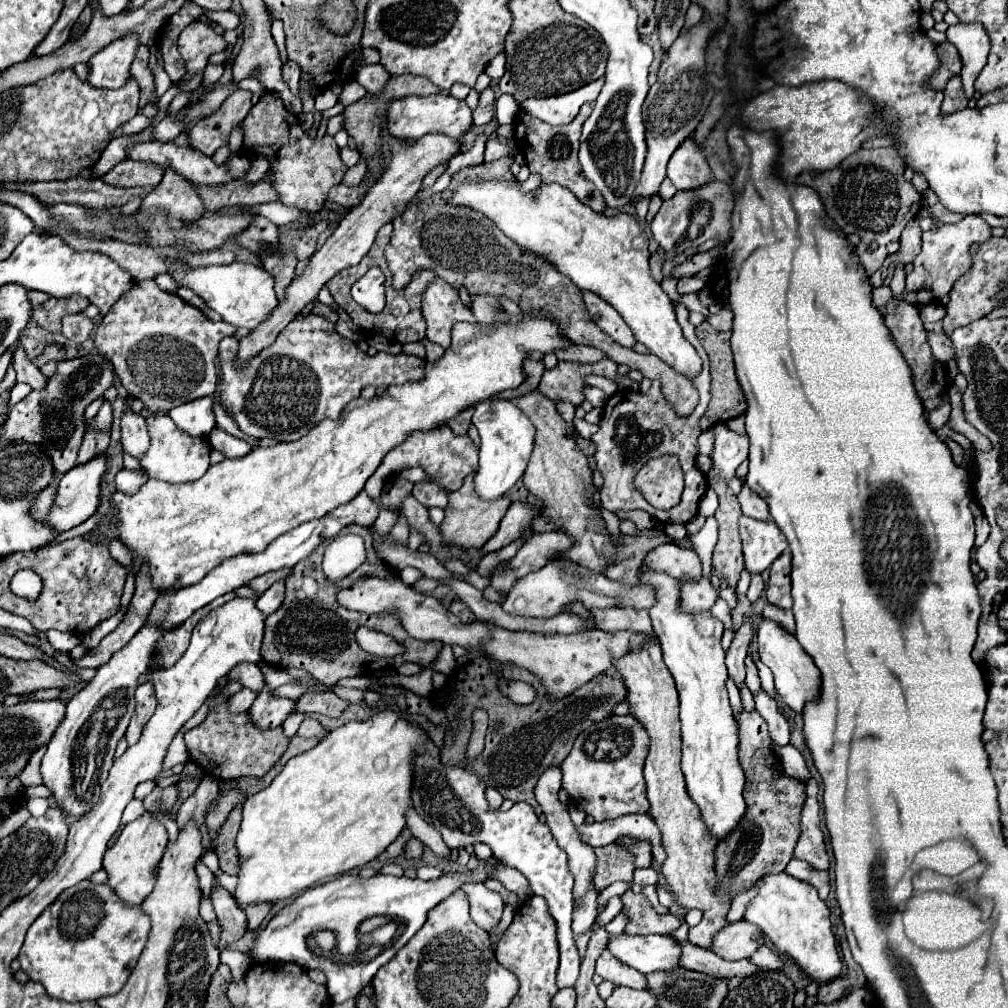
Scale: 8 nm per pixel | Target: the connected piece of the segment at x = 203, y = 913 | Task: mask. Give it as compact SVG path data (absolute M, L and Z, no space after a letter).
M205 896L201 897L200 904L200 916L205 920L205 922L209 923L216 919L216 914L214 912L214 908L210 898Z

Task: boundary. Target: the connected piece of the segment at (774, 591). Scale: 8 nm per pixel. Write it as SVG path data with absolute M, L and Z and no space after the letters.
M785 550L771 566L769 588L767 588L769 604L775 604L783 610L791 610L791 552Z

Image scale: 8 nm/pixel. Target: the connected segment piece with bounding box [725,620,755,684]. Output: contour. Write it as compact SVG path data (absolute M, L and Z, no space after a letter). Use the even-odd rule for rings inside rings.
M751 620L741 624L741 628L737 630L737 634L735 634L733 642L731 642L731 648L727 652L725 664L727 664L729 676L735 680L735 684L745 682L745 664L743 664L743 660L745 660L745 656L749 652L749 644L751 644L753 632L755 632L755 628L753 628Z

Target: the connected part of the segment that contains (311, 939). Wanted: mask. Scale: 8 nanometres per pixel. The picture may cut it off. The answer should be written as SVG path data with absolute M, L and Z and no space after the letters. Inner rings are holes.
M493 860L493 864L483 864L479 866L477 870L469 872L469 874L461 874L461 872L449 872L449 874L443 874L439 880L411 880L411 878L395 878L395 876L385 876L385 874L375 874L373 878L361 878L361 876L355 876L355 874L343 874L343 876L337 876L335 880L323 884L323 886L315 886L315 888L309 888L305 890L301 896L297 896L289 906L285 906L269 924L265 930L261 930L261 934L257 936L255 940L255 946L251 950L251 956L261 960L261 962L295 962L307 970L311 970L311 962L313 962L313 968L317 970L323 970L327 974L327 980L329 980L329 996L335 1004L341 1004L345 1000L351 1000L355 996L359 996L359 992L371 982L371 978L377 974L377 970L387 964L401 946L407 944L407 940L425 924L425 918L427 918L427 912L431 908L435 908L441 900L445 900L449 894L453 894L455 890L459 890L465 882L485 882L489 878L489 872L493 868L497 868L501 864L497 864ZM371 916L389 916L389 918L397 918L399 926L403 926L403 932L389 944L381 950L379 956L375 956L371 962L357 962L355 960L355 954L357 954L357 946L359 946L359 940L357 940L357 926L365 920L365 918L371 918ZM321 930L329 930L335 934L337 938L337 944L333 950L323 950L321 946L315 946L315 934L321 932Z

